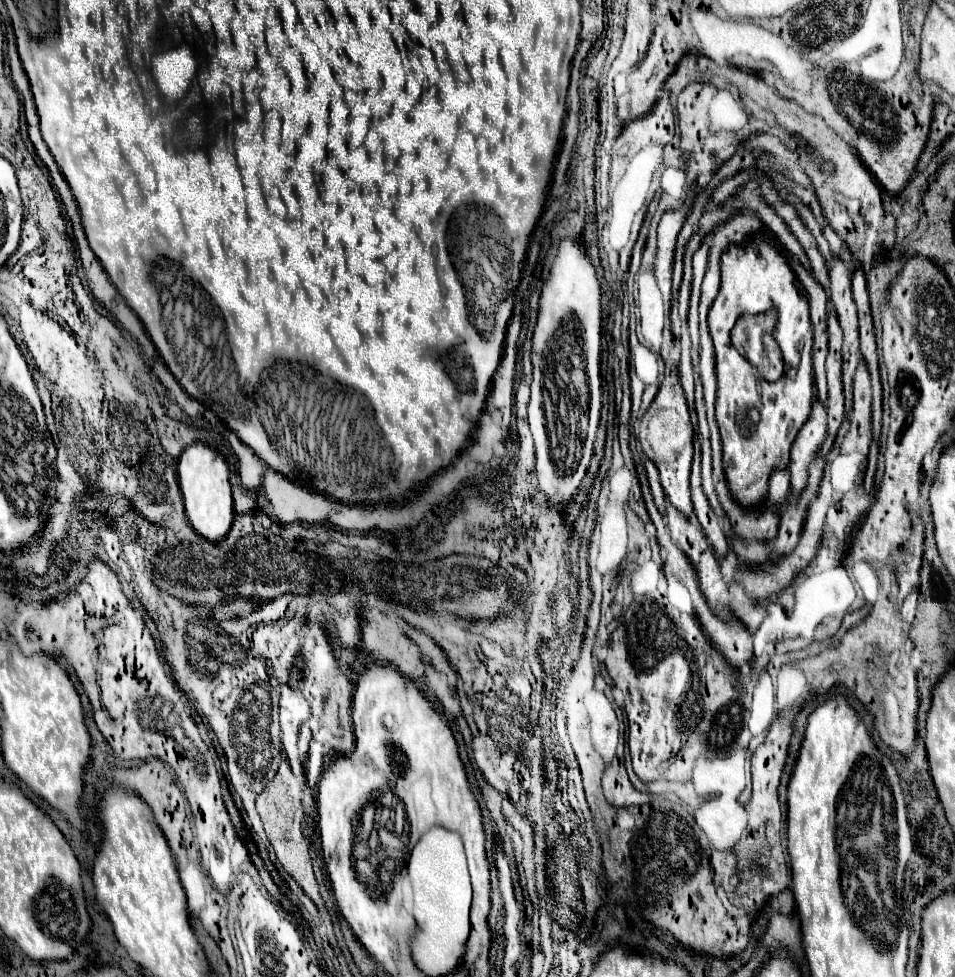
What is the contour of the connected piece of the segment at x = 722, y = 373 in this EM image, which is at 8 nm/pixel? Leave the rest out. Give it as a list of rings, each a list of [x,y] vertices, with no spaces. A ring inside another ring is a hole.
[[[752,236],[746,246],[728,246],[720,262],[722,282],[708,314],[708,326],[716,348],[716,424],[722,436],[724,472],[732,496],[742,506],[754,506],[766,498],[768,476],[774,468],[788,466],[792,442],[806,422],[814,400],[812,370],[812,322],[810,304],[788,260],[764,236]],[[778,308],[776,338],[784,352],[784,376],[778,382],[760,384],[756,368],[730,344],[730,330],[740,314],[756,314]]]

